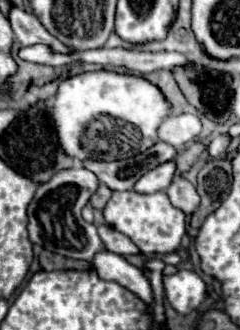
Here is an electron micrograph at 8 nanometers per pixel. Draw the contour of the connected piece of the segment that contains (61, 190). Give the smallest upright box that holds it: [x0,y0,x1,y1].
[27,167,107,261]

